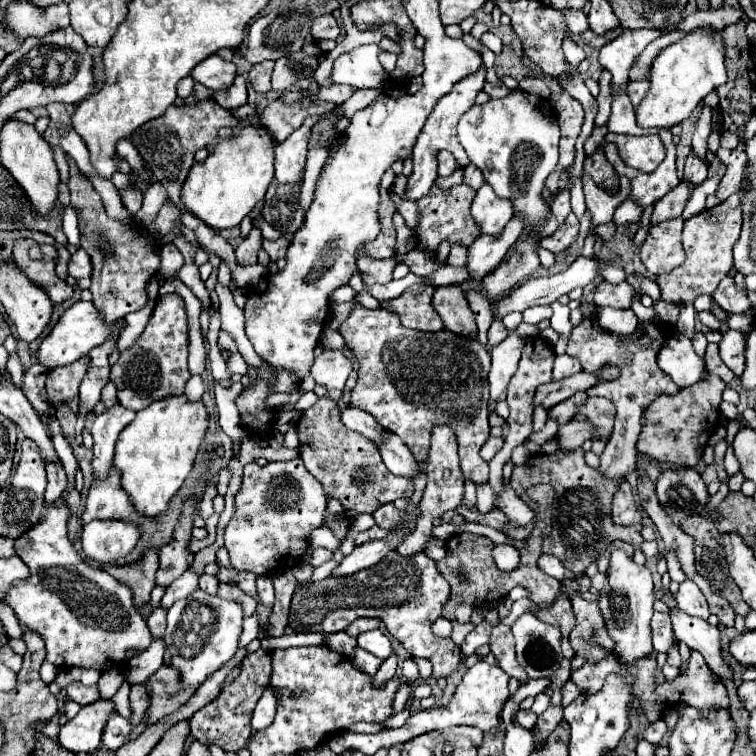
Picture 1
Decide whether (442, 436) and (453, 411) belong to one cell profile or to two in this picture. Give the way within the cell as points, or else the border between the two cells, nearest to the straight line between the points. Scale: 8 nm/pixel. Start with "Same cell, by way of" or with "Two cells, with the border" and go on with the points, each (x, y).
Two cells, with the border (423, 464), (428, 458), (433, 426), (449, 425), (458, 438), (458, 455), (462, 473), (466, 479)

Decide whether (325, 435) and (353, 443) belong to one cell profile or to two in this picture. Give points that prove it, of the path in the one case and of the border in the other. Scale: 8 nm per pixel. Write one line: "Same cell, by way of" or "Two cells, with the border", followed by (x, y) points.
Same cell, by way of (340, 446)

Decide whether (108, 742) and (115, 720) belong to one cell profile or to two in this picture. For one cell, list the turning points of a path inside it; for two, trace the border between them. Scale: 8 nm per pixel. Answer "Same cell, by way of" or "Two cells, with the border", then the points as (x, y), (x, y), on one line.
Same cell, by way of (109, 735)

